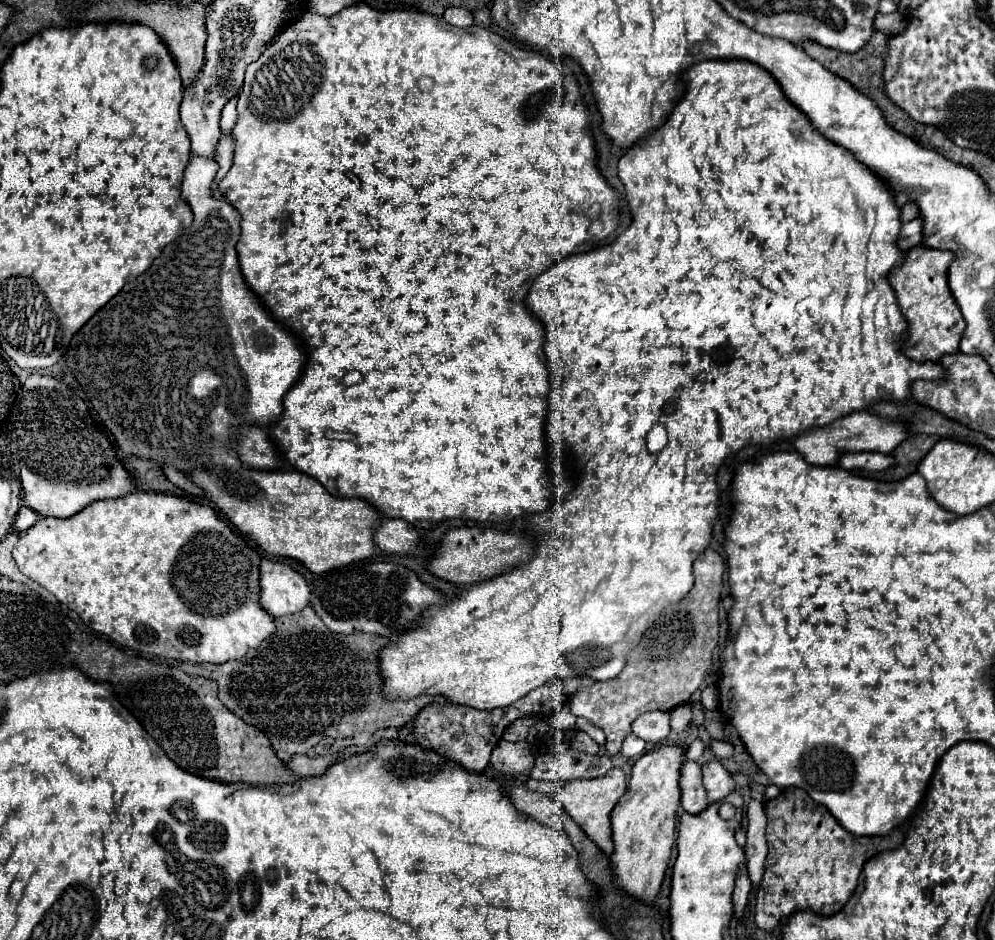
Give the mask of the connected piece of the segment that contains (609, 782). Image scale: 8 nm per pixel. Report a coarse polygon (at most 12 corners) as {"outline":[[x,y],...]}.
{"outline":[[623,768],[571,780],[555,800],[607,856],[609,814],[627,790]]}

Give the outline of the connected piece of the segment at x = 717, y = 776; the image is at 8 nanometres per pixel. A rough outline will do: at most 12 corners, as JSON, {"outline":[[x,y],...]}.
{"outline":[[719,760],[701,766],[707,802],[735,792],[735,780]]}

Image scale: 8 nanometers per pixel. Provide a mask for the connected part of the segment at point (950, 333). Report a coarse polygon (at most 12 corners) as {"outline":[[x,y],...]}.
{"outline":[[915,246],[887,276],[907,320],[901,352],[937,362],[965,330],[955,254]]}

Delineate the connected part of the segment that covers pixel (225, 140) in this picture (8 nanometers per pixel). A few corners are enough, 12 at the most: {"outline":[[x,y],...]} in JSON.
{"outline":[[231,133],[222,136],[216,149],[219,170],[211,189],[217,189],[229,171],[234,153]]}

